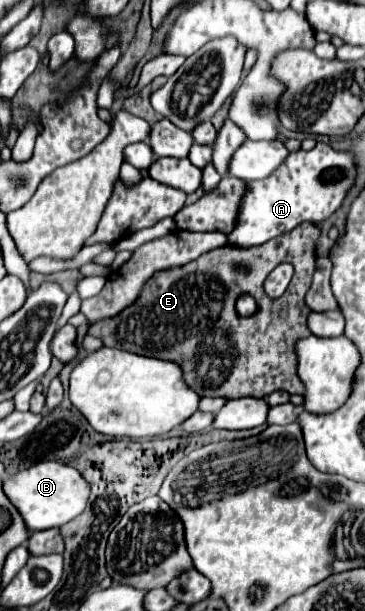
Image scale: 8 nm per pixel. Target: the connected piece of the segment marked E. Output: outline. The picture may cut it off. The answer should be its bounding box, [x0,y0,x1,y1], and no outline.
[89,223,321,399]

